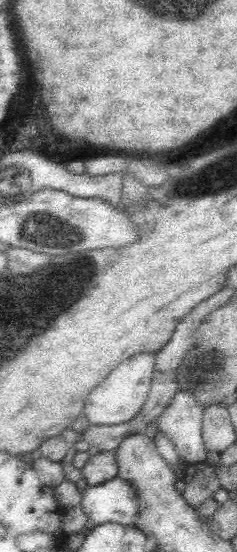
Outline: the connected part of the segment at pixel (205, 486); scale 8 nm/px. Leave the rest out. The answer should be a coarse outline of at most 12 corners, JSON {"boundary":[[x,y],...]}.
{"boundary":[[206,462],[184,468],[183,495],[194,509],[221,488]]}

